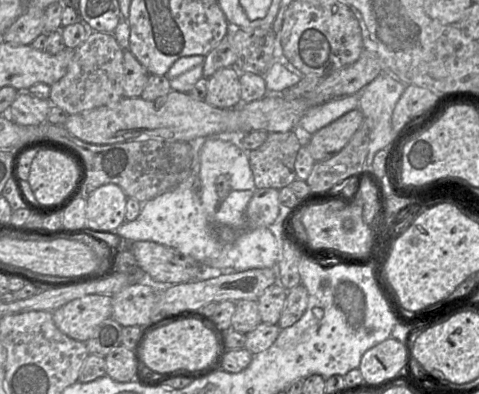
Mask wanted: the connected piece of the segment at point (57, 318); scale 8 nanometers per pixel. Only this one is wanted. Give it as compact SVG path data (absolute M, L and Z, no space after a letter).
M92 294L74 299L52 312L56 327L80 342L86 342L96 327L112 316L112 296Z

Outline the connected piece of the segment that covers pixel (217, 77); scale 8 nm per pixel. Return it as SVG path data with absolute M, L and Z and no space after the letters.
M224 67L208 78L204 99L217 108L235 108L241 101L240 72L235 67Z

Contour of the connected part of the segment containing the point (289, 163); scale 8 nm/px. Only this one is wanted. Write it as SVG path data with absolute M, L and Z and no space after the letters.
M292 130L269 133L260 147L248 152L255 187L281 189L296 180L295 161L300 147Z

